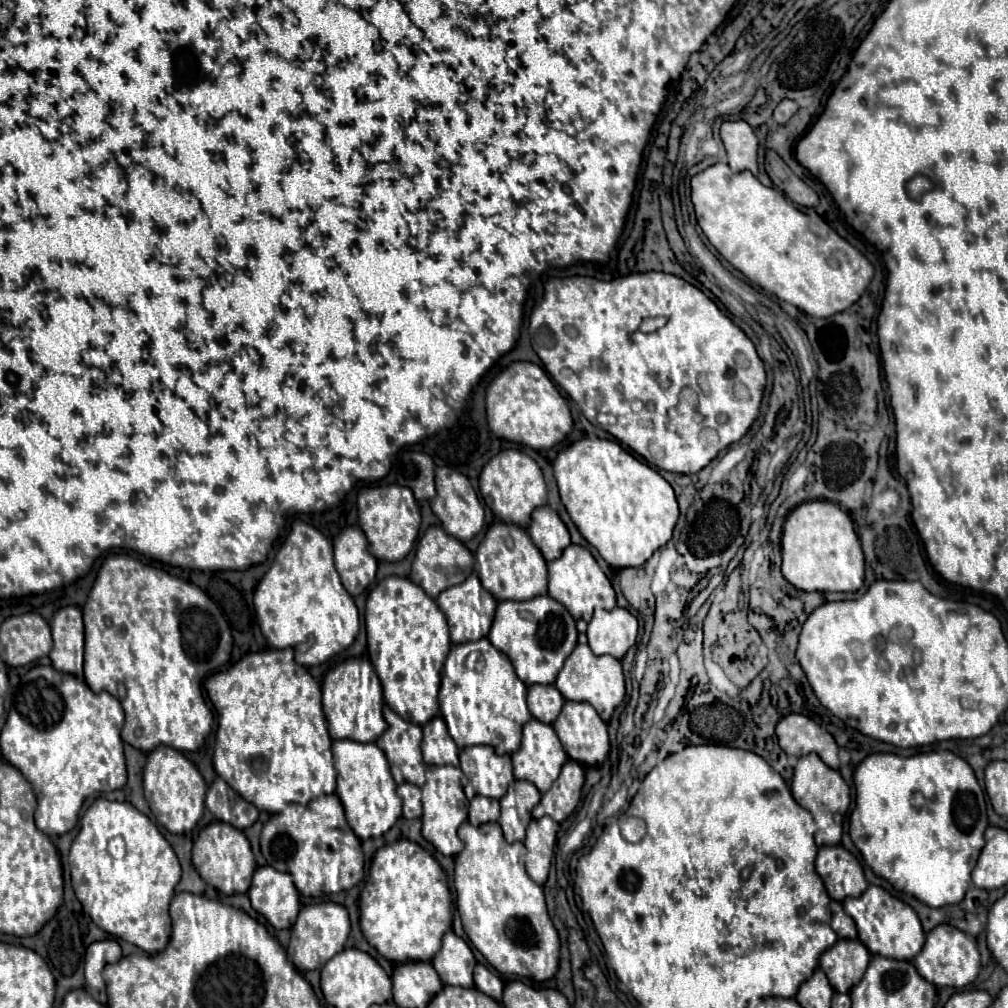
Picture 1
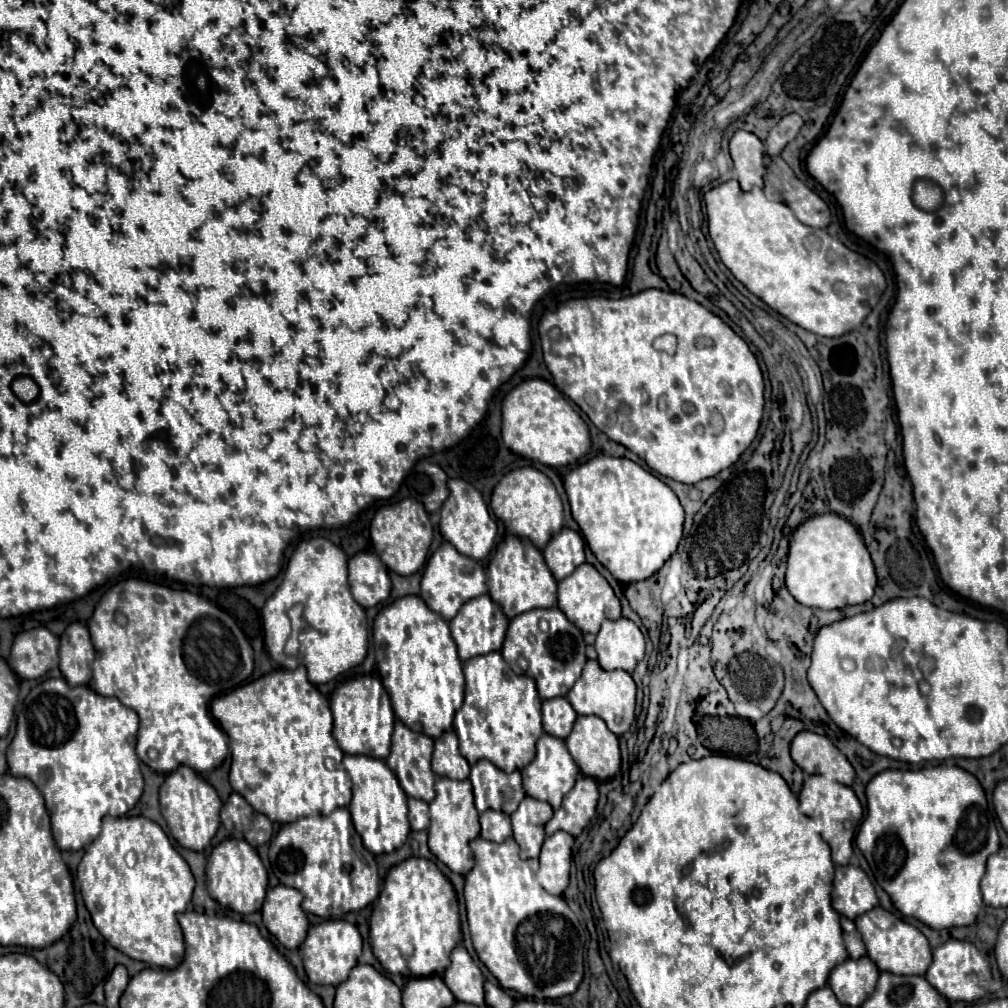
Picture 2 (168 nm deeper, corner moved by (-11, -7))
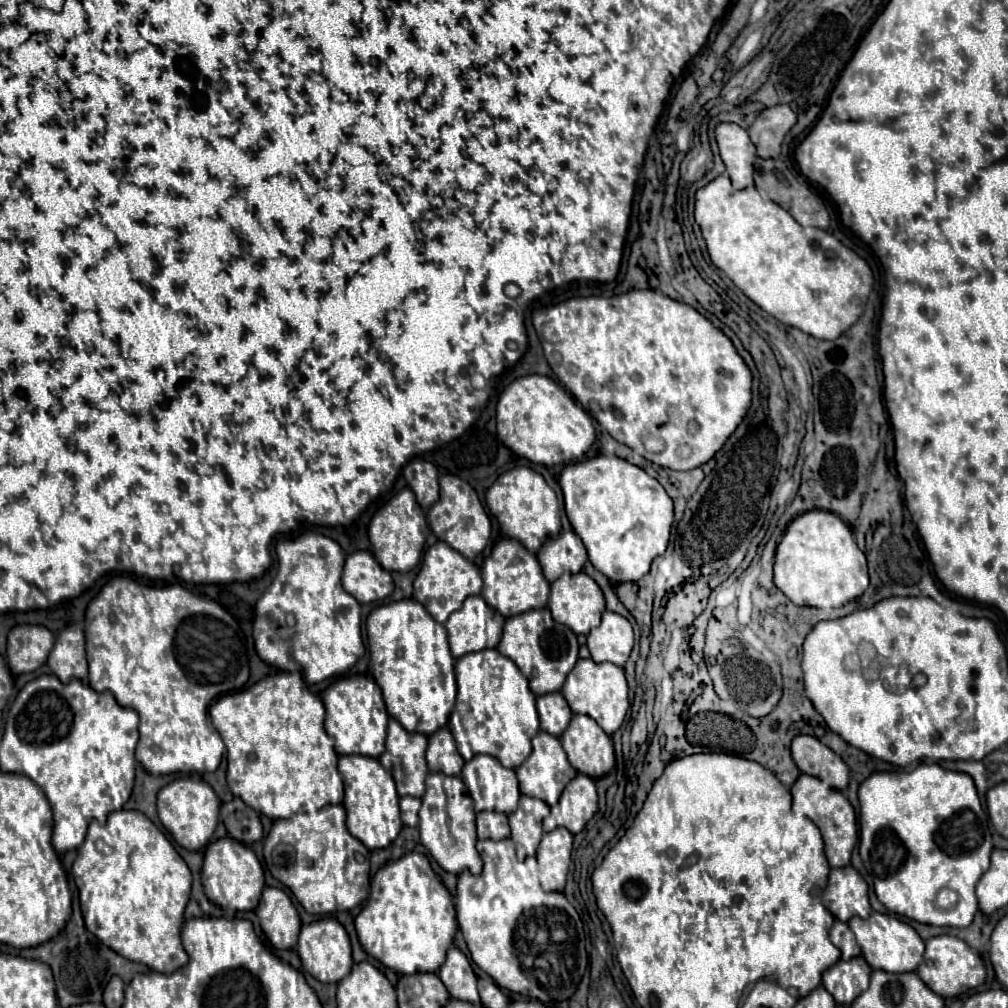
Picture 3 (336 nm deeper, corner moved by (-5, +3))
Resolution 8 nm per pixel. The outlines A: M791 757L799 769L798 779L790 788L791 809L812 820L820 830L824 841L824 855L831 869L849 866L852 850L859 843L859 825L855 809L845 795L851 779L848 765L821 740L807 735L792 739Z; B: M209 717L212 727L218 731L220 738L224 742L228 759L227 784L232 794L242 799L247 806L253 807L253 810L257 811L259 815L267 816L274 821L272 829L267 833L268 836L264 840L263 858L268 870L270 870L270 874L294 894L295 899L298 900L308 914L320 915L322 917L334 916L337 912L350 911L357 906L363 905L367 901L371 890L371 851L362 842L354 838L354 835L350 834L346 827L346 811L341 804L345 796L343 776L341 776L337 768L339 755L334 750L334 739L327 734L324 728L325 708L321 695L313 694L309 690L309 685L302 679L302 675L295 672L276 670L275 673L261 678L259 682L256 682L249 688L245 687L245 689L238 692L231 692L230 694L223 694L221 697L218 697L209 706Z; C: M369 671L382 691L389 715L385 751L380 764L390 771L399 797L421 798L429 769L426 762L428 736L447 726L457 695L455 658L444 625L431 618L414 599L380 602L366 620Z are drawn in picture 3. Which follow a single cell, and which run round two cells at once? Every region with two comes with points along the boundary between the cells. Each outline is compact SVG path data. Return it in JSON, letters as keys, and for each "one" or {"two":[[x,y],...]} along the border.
{"A":{"two":[[799,773],[803,772],[814,775],[833,789],[844,793]]},"B":{"two":[[340,803],[329,803],[312,812],[299,811],[290,817],[278,818],[274,821]]},"C":{"two":[[389,717],[393,717],[405,729],[418,731],[427,737]]}}

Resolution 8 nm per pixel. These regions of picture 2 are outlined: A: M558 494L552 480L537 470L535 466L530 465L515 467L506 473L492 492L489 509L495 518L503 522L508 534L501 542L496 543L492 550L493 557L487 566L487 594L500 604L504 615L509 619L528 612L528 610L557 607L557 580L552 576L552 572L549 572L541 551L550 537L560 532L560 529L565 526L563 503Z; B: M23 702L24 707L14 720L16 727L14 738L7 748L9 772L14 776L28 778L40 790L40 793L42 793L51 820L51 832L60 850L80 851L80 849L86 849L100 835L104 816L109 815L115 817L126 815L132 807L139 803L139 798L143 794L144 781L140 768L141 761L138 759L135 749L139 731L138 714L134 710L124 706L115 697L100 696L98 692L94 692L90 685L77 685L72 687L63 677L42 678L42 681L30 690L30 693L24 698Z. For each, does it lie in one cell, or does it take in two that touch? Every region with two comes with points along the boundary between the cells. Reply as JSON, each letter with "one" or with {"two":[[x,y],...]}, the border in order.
{"A":{"two":[[508,534],[529,539],[540,551]]},"B":"one"}

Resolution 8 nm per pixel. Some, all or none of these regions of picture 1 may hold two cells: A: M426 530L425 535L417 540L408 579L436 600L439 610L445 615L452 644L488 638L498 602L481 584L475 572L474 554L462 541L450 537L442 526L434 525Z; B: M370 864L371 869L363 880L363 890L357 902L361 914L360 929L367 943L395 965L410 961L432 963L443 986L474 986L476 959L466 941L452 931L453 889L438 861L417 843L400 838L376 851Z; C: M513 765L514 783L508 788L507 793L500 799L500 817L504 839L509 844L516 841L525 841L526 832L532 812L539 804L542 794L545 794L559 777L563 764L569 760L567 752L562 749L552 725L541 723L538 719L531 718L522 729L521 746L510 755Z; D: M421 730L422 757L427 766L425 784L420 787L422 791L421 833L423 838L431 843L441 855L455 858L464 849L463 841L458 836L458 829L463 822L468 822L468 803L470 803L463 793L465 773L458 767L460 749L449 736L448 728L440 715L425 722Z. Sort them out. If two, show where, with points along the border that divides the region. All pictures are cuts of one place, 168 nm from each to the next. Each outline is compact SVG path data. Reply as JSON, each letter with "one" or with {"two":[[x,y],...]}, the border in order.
{"A":{"two":[[474,572],[464,581],[444,590],[436,600]]},"B":{"two":[[451,930],[442,937],[440,947],[430,962]]},"C":{"two":[[515,780],[528,780],[541,794]]},"D":{"two":[[427,767],[429,765],[442,764],[452,764],[457,767]]}}

